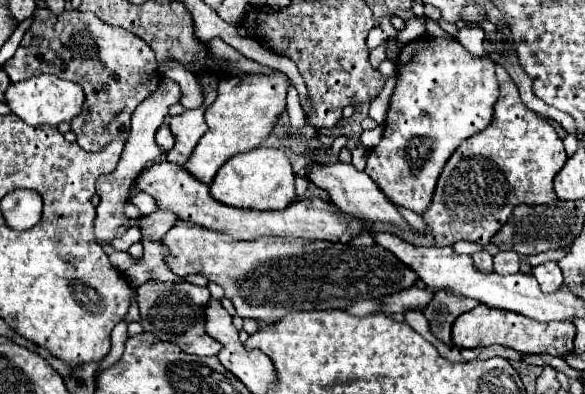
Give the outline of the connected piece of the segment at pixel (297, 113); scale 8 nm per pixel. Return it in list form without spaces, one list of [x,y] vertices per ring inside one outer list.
[[[291,85],[289,93],[287,93],[287,113],[291,117],[291,131],[299,131],[305,123],[305,113],[299,105],[299,97],[297,97],[297,89]]]

